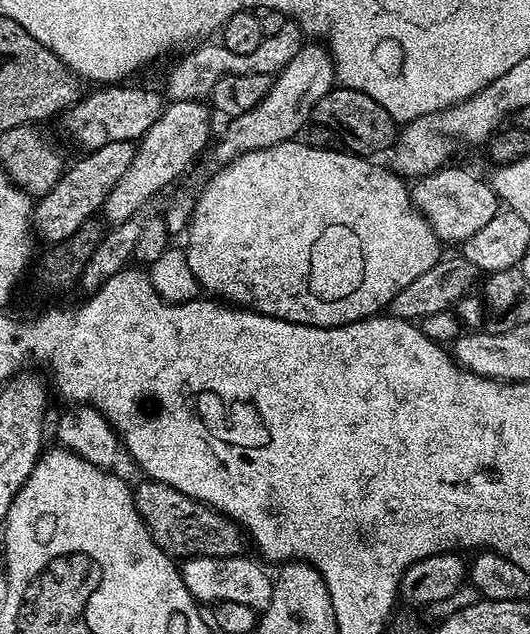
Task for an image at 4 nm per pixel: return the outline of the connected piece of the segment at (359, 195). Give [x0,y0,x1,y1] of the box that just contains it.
[186,139,442,329]

